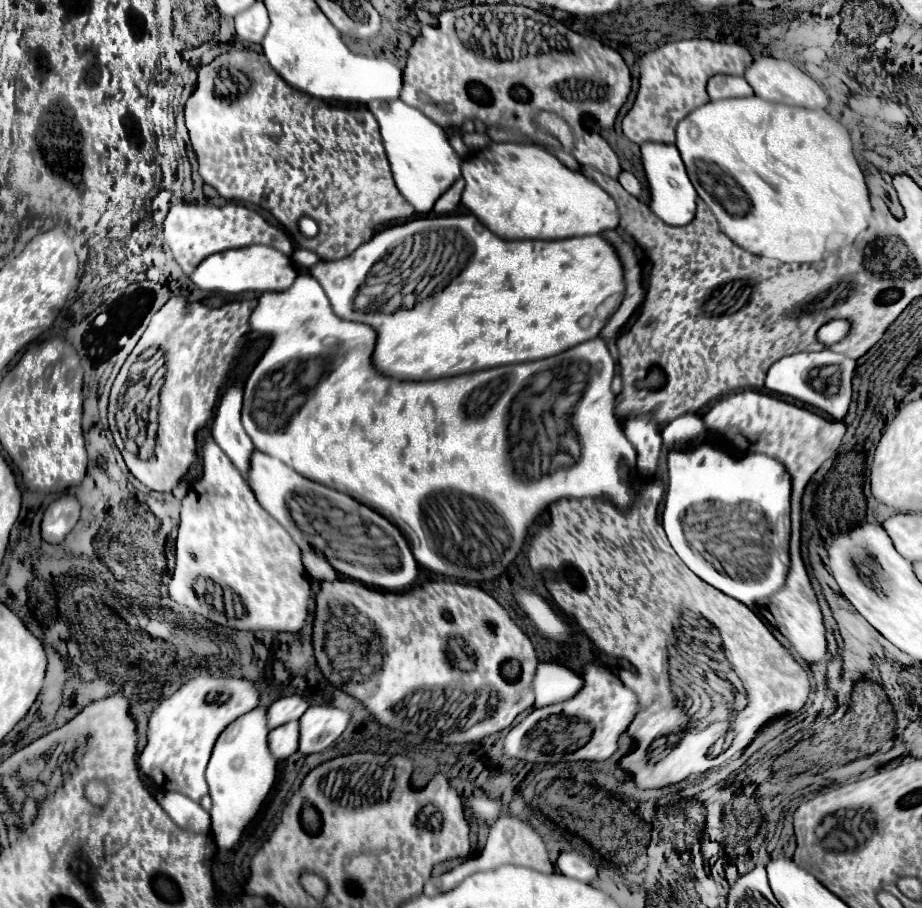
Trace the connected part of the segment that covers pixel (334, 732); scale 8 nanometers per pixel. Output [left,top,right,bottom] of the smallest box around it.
[300,705,350,755]

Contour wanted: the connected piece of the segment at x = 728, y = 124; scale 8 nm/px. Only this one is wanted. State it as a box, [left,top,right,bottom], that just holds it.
[676,97,872,263]

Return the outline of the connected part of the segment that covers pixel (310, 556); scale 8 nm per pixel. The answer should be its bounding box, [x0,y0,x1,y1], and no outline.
[302,549,338,581]

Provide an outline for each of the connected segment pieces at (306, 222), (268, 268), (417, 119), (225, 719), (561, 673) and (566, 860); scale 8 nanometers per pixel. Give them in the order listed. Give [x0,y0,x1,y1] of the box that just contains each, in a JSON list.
[[298,217,318,237],[190,245,298,295],[368,99,462,213],[138,675,260,803],[532,661,582,709],[558,851,598,883]]

